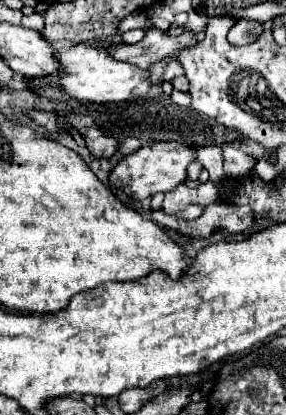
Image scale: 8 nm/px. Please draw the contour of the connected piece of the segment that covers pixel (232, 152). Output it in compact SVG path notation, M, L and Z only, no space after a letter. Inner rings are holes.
M224 147L224 171L228 177L244 177L244 175L250 175L252 169L256 165L256 159L240 149L234 149L234 147Z

